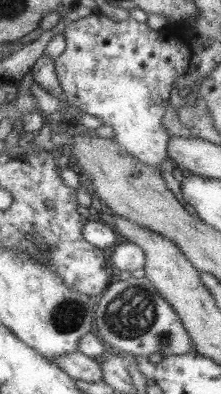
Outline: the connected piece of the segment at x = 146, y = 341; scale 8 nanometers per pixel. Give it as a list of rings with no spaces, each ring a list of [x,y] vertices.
[[[145,275],[141,278],[131,276],[126,280],[113,279],[95,306],[94,331],[108,349],[125,350],[135,357],[148,357],[154,352],[160,352],[163,357],[182,355],[193,350],[182,320]]]

